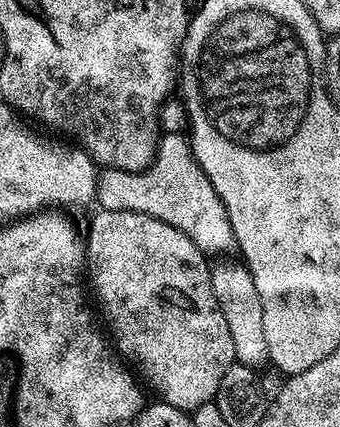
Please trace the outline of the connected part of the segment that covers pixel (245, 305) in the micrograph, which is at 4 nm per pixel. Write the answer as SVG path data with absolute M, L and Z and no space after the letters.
M222 256L211 265L212 288L216 292L216 304L220 304L220 312L224 312L224 320L228 320L228 333L232 335L232 348L235 359L243 366L261 367L261 362L268 359L268 344L264 341L264 308L260 304L260 292L256 292L256 280L252 280L252 272L246 263L234 256Z

